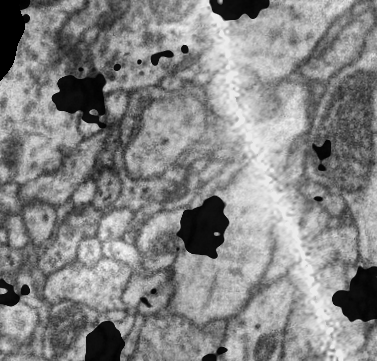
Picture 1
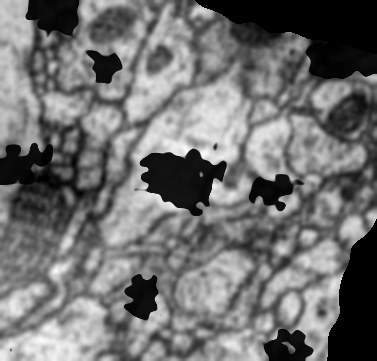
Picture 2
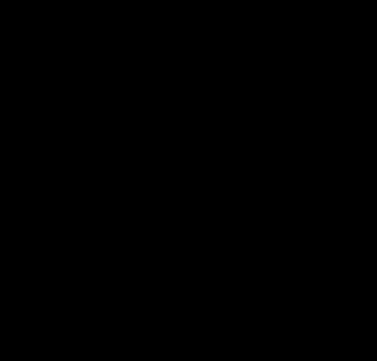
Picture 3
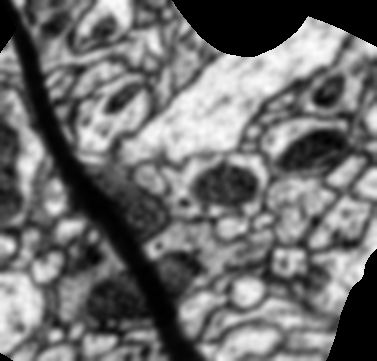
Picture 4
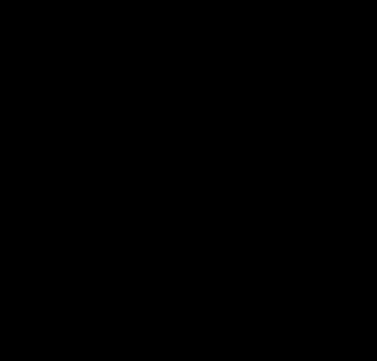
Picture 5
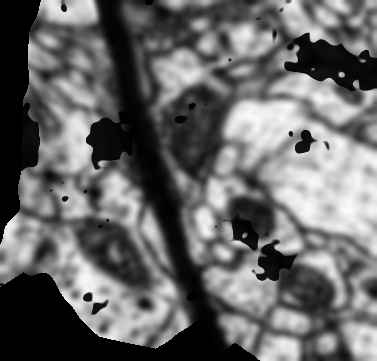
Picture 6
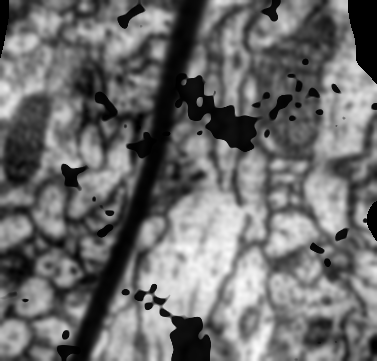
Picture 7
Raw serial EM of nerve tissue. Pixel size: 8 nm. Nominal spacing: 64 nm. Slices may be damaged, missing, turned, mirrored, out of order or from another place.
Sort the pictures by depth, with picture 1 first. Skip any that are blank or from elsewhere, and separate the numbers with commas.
1, 2, 7, 6, 4

